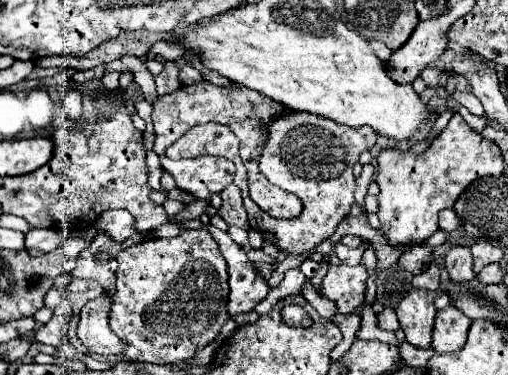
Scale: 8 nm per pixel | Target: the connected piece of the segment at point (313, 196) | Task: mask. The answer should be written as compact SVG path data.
M288 113L280 115L270 123L270 139L264 145L264 153L260 157L260 171L274 185L284 191L294 193L302 199L302 213L294 219L274 219L266 215L250 198L248 190L247 170L243 162L238 161L234 177L234 185L240 187L242 199L248 211L250 227L256 231L272 231L278 237L276 247L286 251L286 255L304 255L312 247L320 245L328 239L338 223L348 215L350 205L354 203L354 187L356 179L352 167L358 163L358 157L364 151L370 151L376 143L376 131L372 127L342 127L330 119L322 119L320 115L310 113Z

